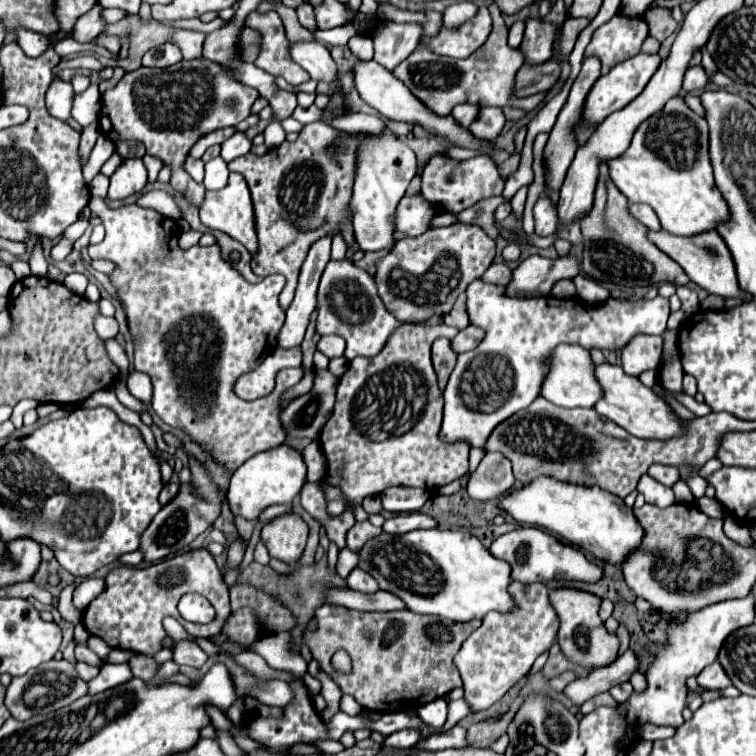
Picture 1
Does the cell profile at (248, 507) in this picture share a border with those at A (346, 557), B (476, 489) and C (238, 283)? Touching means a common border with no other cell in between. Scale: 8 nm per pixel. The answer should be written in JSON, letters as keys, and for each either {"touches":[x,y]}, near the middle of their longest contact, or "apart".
{"A":"apart","B":"apart","C":{"touches":[249,458]}}

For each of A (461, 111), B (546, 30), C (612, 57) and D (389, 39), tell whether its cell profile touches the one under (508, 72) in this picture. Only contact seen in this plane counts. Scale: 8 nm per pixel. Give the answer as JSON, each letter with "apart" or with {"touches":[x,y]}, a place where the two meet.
{"A":{"touches":[464,103]},"B":{"touches":[523,54]},"C":"apart","D":{"touches":[407,55]}}

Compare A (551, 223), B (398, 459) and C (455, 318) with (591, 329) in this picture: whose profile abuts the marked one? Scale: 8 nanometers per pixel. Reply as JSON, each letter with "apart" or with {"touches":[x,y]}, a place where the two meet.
{"A":"apart","B":{"touches":[441,426]},"C":{"touches":[466,307]}}

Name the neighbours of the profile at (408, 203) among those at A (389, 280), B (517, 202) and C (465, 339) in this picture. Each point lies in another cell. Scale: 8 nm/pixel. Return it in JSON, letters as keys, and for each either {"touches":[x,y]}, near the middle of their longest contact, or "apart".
{"A":{"touches":[418,234]},"B":"apart","C":"apart"}

